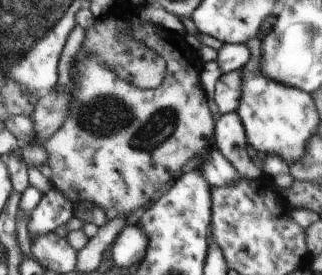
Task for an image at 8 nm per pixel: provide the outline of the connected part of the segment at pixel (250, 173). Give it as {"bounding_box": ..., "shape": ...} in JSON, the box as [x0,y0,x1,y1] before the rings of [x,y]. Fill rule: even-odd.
{"bounding_box":[215,112,261,180],"shape":[[[226,112],[216,118],[215,142],[217,150],[230,162],[240,178],[253,180],[261,175],[260,169],[248,157],[246,134],[236,112]]]}

